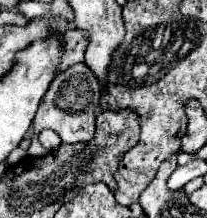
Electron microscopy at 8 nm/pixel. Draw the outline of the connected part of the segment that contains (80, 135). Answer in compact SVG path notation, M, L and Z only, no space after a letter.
M78 62L70 68L66 68L64 72L60 72L52 80L52 84L50 84L48 92L44 94L40 108L34 116L32 139L27 154L34 158L45 156L43 146L39 145L38 134L46 128L52 128L62 138L62 142L68 142L68 144L92 140L94 122L96 122L96 108L100 104L100 96L102 96L100 94L100 82L84 62Z

